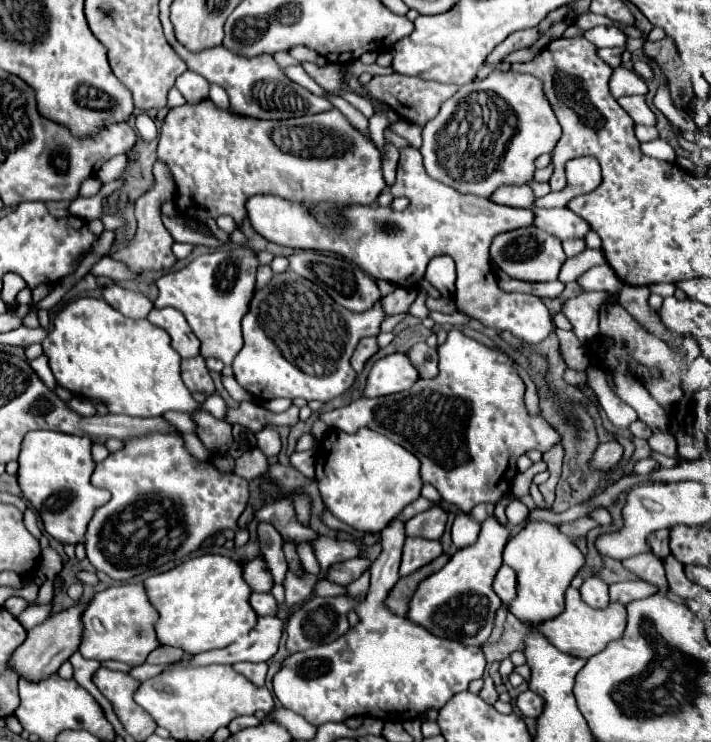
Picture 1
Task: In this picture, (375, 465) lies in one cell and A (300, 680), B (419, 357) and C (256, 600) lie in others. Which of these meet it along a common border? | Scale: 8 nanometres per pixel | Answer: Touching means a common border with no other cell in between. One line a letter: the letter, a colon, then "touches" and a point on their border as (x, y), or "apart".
A: touches (388, 523)
B: apart
C: apart

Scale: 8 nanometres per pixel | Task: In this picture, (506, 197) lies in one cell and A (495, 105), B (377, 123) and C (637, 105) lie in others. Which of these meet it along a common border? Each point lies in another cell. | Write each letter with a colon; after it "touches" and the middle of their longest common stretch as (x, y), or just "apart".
A: touches (506, 185)
B: apart
C: apart

